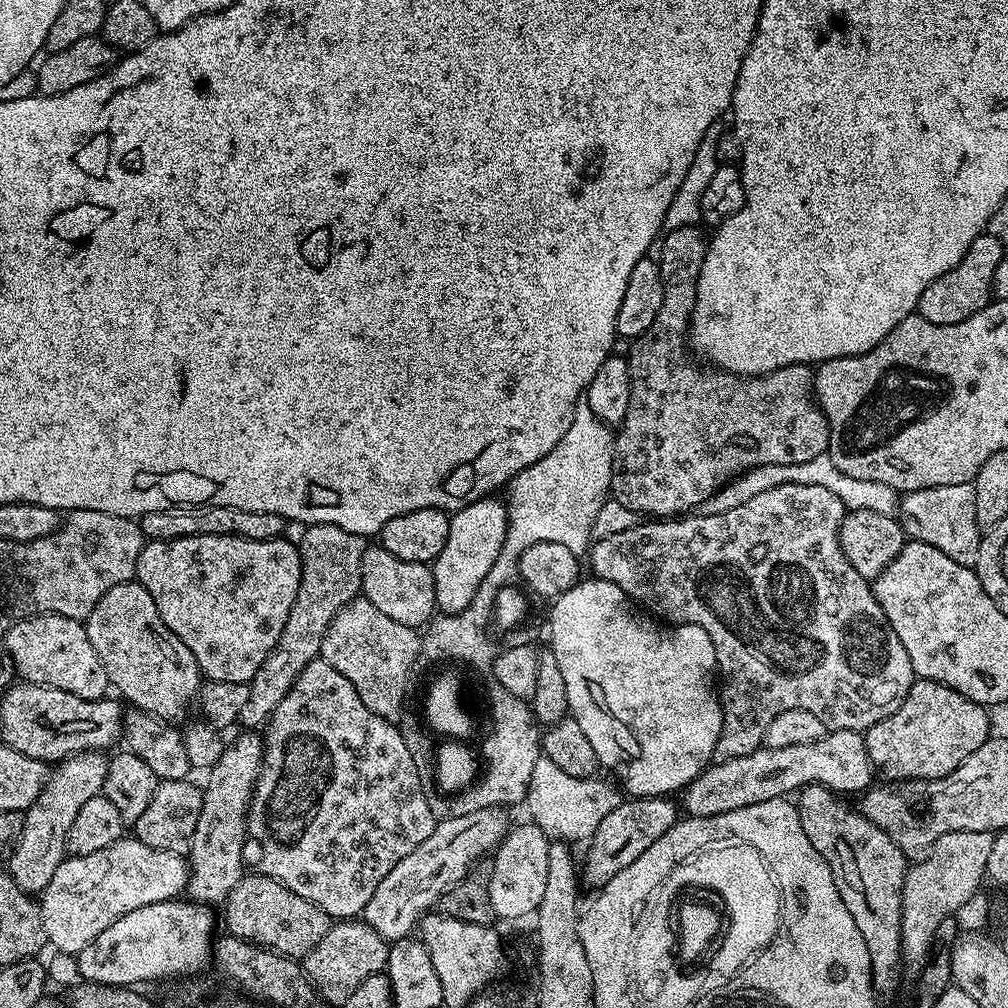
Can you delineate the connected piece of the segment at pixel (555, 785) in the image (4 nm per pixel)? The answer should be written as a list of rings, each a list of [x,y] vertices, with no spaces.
[[[537,758],[532,767],[526,805],[531,823],[542,829],[549,838],[560,839],[565,842],[581,840],[587,842],[598,830],[598,822],[610,814],[610,810],[617,808],[622,802],[622,792],[615,783],[607,784],[596,776],[574,778],[566,774],[554,762]]]

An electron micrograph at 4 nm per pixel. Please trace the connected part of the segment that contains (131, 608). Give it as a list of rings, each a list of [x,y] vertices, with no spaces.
[[[129,582],[114,586],[114,590],[106,590],[106,594],[102,594],[102,598],[98,602],[98,606],[94,606],[94,610],[89,614],[86,621],[88,637],[90,638],[90,646],[94,646],[94,654],[98,654],[98,658],[102,662],[102,666],[108,675],[108,683],[113,689],[117,688],[126,699],[129,700],[129,705],[136,706],[140,700],[140,692],[149,692],[148,700],[156,708],[184,708],[191,700],[201,691],[202,688],[202,673],[198,662],[194,658],[194,654],[190,654],[190,650],[186,650],[186,646],[177,638],[172,631],[162,622],[162,618],[158,614],[158,610],[154,606],[154,598],[150,598],[150,594],[139,582]]]

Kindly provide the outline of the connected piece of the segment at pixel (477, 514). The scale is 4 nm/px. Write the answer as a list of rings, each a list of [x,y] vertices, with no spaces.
[[[495,495],[484,496],[470,506],[459,508],[450,516],[450,534],[446,534],[446,546],[442,554],[432,561],[430,567],[434,578],[436,607],[441,613],[456,613],[466,610],[478,586],[498,559],[499,551],[506,540],[508,505]]]

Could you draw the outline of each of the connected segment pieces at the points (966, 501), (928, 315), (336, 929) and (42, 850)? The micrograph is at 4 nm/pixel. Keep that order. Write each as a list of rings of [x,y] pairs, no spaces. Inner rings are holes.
[[[971,484],[934,486],[903,493],[900,496],[898,519],[905,537],[921,540],[942,550],[946,558],[954,558],[954,562],[962,566],[970,568],[975,565],[982,529],[978,526],[978,514],[974,510],[974,490]]]
[[[990,235],[979,236],[970,242],[970,250],[946,274],[934,278],[926,290],[922,290],[922,298],[918,298],[916,312],[926,318],[926,322],[935,324],[953,324],[970,318],[970,314],[978,314],[993,299],[992,283],[994,282],[994,270],[998,270],[998,262],[1002,262],[1002,254],[1006,246],[998,242],[998,238]]]
[[[353,918],[333,923],[332,929],[303,957],[302,967],[318,994],[329,1006],[342,1006],[366,978],[381,975],[387,966],[389,941],[373,932],[363,919]]]
[[[80,752],[59,761],[51,769],[42,794],[24,812],[22,838],[18,838],[15,848],[11,849],[8,860],[7,875],[22,886],[29,894],[43,894],[46,886],[50,886],[50,878],[54,878],[54,870],[66,859],[68,852],[68,835],[70,826],[74,826],[74,818],[90,802],[90,798],[101,795],[106,782],[106,770],[109,757],[104,752]]]

